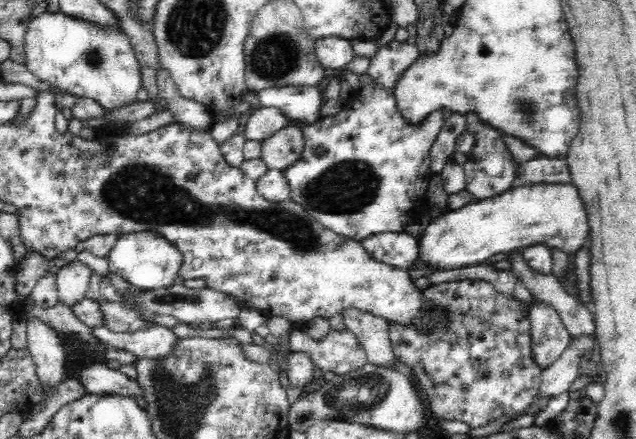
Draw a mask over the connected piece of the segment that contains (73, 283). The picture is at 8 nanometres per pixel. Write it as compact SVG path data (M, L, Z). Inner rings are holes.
M77 259L63 266L56 274L58 301L70 307L79 304L89 289L92 274L93 272Z

